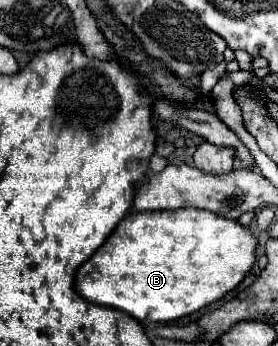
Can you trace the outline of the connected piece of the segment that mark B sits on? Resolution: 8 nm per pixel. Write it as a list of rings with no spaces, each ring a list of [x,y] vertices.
[[[203,209],[147,211],[125,217],[105,247],[101,247],[77,271],[77,291],[95,305],[113,307],[139,321],[167,323],[191,315],[233,291],[255,265],[257,237],[237,221],[217,217]]]

